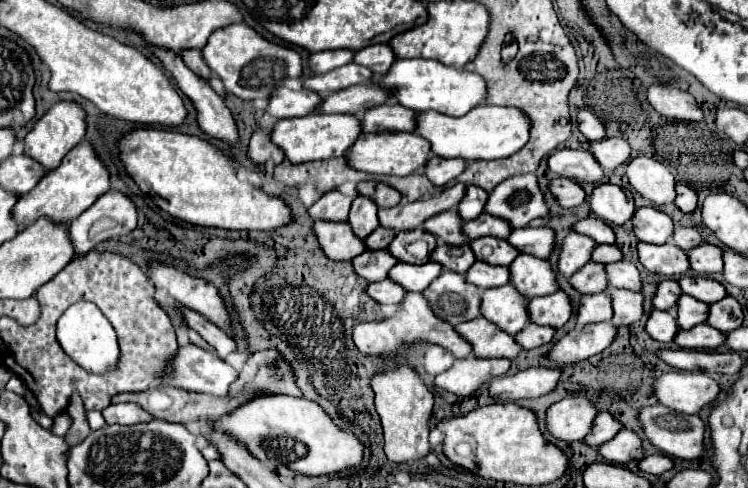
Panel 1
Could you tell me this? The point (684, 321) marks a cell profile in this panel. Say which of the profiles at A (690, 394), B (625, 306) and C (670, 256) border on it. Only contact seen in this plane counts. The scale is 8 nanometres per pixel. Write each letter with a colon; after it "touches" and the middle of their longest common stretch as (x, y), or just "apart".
A: apart
B: apart
C: apart

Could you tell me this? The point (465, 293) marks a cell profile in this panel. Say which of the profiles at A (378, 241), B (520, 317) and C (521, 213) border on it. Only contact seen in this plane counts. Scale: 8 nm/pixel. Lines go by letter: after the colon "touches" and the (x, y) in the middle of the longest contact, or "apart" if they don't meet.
A: apart
B: touches (479, 302)
C: apart

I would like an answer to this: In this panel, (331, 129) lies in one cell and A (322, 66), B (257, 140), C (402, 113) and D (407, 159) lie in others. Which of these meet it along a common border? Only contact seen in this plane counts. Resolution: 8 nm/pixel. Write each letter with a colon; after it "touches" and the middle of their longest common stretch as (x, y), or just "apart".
A: apart
B: touches (274, 143)
C: touches (360, 125)
D: touches (354, 143)

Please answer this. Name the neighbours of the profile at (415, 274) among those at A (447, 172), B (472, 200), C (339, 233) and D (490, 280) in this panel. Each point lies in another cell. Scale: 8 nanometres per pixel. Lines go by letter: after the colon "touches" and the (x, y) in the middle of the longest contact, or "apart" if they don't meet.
A: apart
B: apart
C: apart
D: apart

